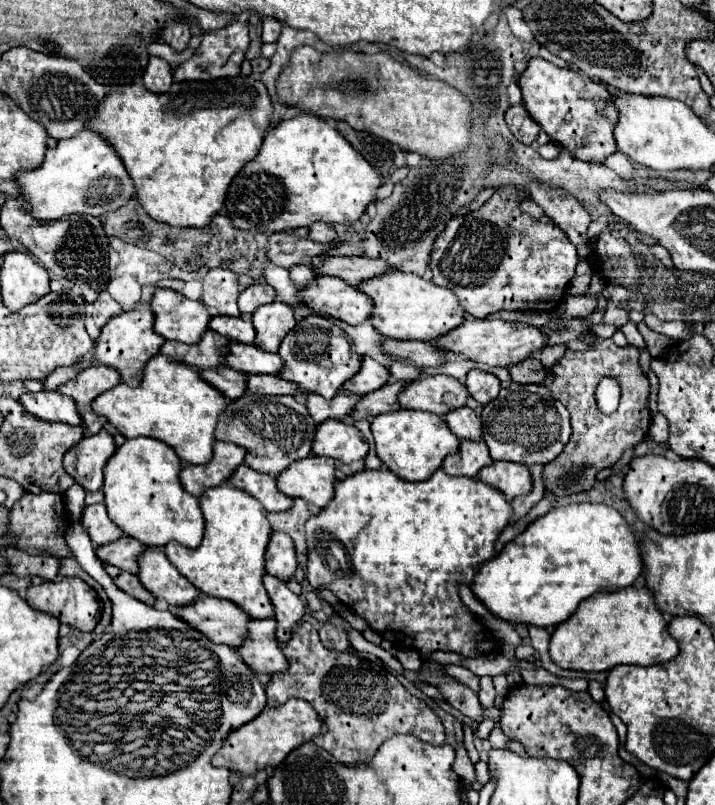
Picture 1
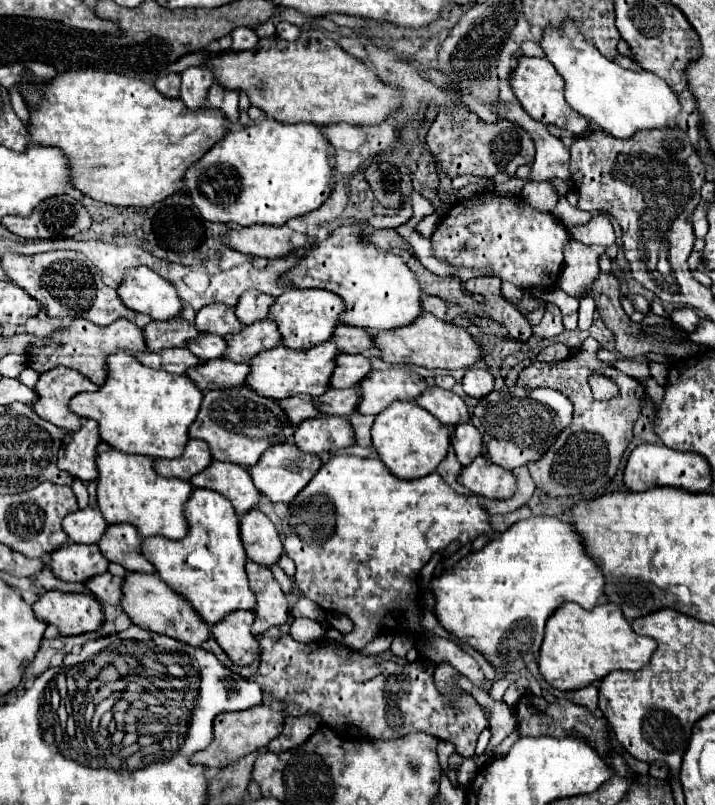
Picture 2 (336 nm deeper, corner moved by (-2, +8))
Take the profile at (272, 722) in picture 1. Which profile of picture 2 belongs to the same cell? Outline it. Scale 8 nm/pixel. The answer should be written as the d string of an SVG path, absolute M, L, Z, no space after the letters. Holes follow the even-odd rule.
M272 702L272 704L258 704L250 710L240 710L240 712L224 712L214 718L214 740L208 748L196 752L190 756L192 764L202 764L206 768L224 768L230 762L256 752L264 748L272 738L276 738L282 732L286 712L282 702Z

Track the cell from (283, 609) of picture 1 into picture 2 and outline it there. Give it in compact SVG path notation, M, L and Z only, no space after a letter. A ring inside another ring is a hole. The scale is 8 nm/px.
M256 562L246 564L246 574L250 580L250 590L256 596L254 606L254 624L252 634L260 636L272 626L282 626L288 620L288 600L280 588L280 584L274 580L270 568L260 566Z

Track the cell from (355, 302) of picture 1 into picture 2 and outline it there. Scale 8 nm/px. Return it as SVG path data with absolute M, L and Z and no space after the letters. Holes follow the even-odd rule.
M290 288L284 294L276 298L276 302L270 308L270 320L276 322L282 344L286 348L310 348L310 344L322 344L330 340L334 328L338 326L338 318L344 312L342 300L328 292L328 290L296 290Z

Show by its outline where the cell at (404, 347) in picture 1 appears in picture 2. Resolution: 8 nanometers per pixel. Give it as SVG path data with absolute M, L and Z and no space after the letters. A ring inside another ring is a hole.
M338 324L332 340L336 342L338 352L342 352L342 354L368 354L374 350L372 334L368 334L364 328L356 328L356 326Z

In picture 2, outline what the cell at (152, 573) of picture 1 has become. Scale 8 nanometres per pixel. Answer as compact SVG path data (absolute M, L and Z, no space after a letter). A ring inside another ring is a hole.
M112 524L102 534L98 548L110 562L116 562L130 572L154 574L154 566L146 562L140 552L140 542L142 538L132 524Z

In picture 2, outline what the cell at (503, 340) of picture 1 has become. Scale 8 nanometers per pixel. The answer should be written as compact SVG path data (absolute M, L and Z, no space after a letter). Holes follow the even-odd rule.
M422 312L412 324L396 328L396 330L382 330L374 334L374 346L380 350L380 358L390 364L416 364L424 368L442 368L442 370L458 370L468 368L482 358L478 344L472 336L456 326L446 324L440 318L432 316L430 312Z

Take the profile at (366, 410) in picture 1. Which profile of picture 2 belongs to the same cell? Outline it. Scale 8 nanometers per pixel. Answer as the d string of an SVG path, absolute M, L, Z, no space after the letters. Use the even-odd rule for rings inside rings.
M328 388L320 398L314 398L314 404L318 404L320 414L334 414L334 416L350 416L360 402L360 390L348 388L348 390L336 390Z

